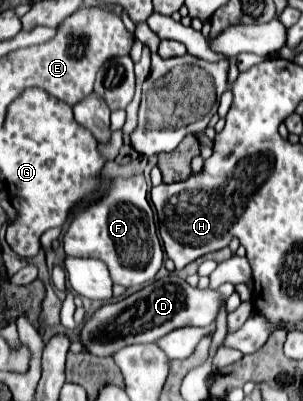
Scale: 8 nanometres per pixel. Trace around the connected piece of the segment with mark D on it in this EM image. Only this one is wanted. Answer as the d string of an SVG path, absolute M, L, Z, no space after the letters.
M169 274L119 302L109 302L97 308L97 312L93 312L93 316L89 316L85 324L79 328L79 340L85 352L107 358L129 344L157 342L157 338L181 326L211 324L217 318L221 300L227 300L229 296L231 296L231 284L223 284L219 290L209 290L209 288L199 290L189 286L175 274Z

